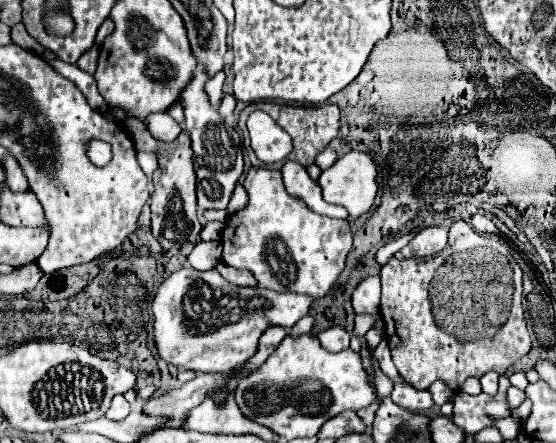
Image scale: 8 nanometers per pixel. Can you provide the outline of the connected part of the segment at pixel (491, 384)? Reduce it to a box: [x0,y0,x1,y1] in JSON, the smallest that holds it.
[481,372,499,396]

